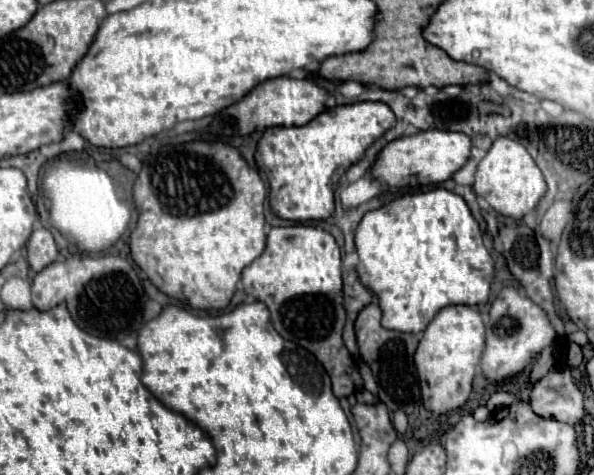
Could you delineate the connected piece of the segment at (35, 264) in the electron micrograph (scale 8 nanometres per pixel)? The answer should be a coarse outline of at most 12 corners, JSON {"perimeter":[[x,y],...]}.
{"perimeter":[[46,227],[28,241],[28,263],[38,273],[58,259],[58,247]]}

